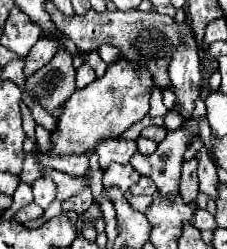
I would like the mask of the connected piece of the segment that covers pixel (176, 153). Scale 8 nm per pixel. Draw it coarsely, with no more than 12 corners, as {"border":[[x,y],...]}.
{"border":[[199,119],[168,131],[152,155],[129,163],[151,177],[161,195],[179,189],[183,155]]}

